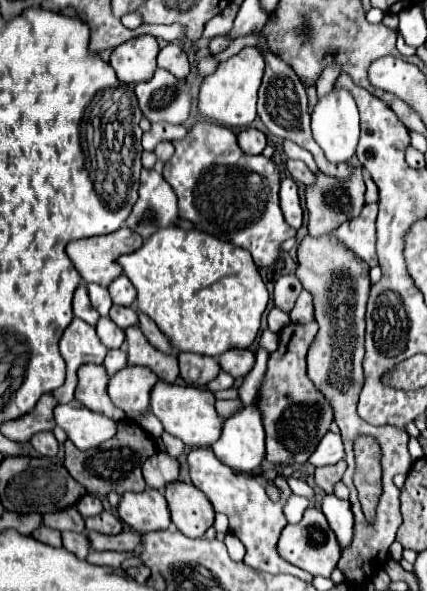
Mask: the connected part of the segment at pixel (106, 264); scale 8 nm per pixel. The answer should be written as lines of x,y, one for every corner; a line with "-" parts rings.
120,228
112,234
72,240
66,246
66,254
74,262
86,284
108,286
122,274
118,256
136,250
136,234
130,228

